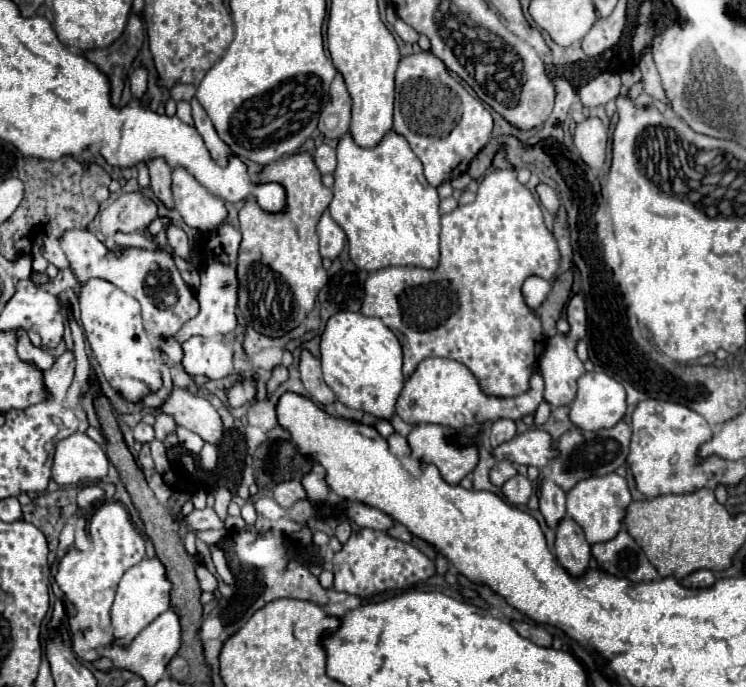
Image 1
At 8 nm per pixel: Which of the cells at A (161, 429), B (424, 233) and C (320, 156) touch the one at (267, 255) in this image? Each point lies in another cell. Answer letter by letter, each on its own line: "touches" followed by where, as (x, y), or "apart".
A: apart
B: touches (331, 199)
C: touches (315, 164)

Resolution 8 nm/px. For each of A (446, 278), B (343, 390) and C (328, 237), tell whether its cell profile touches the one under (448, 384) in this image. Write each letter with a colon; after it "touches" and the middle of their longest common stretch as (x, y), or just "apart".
A: touches (474, 376)
B: touches (399, 395)
C: apart

